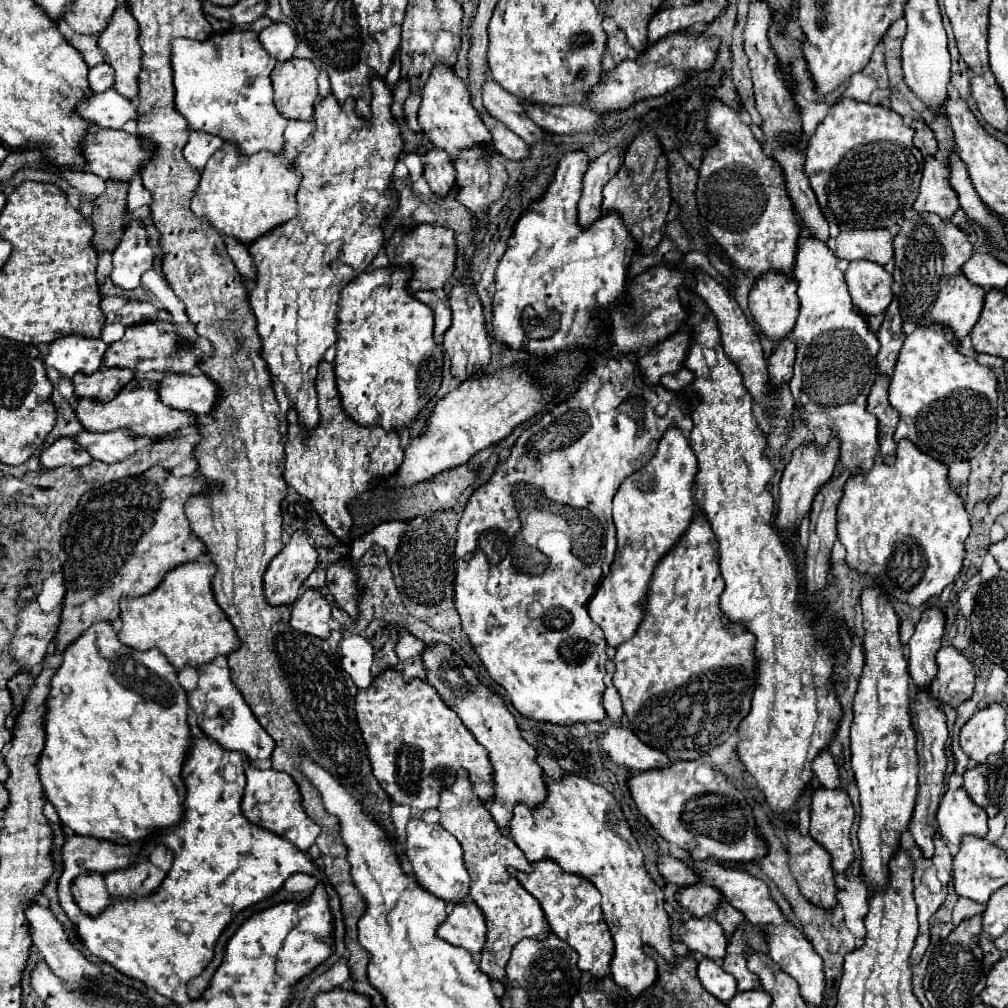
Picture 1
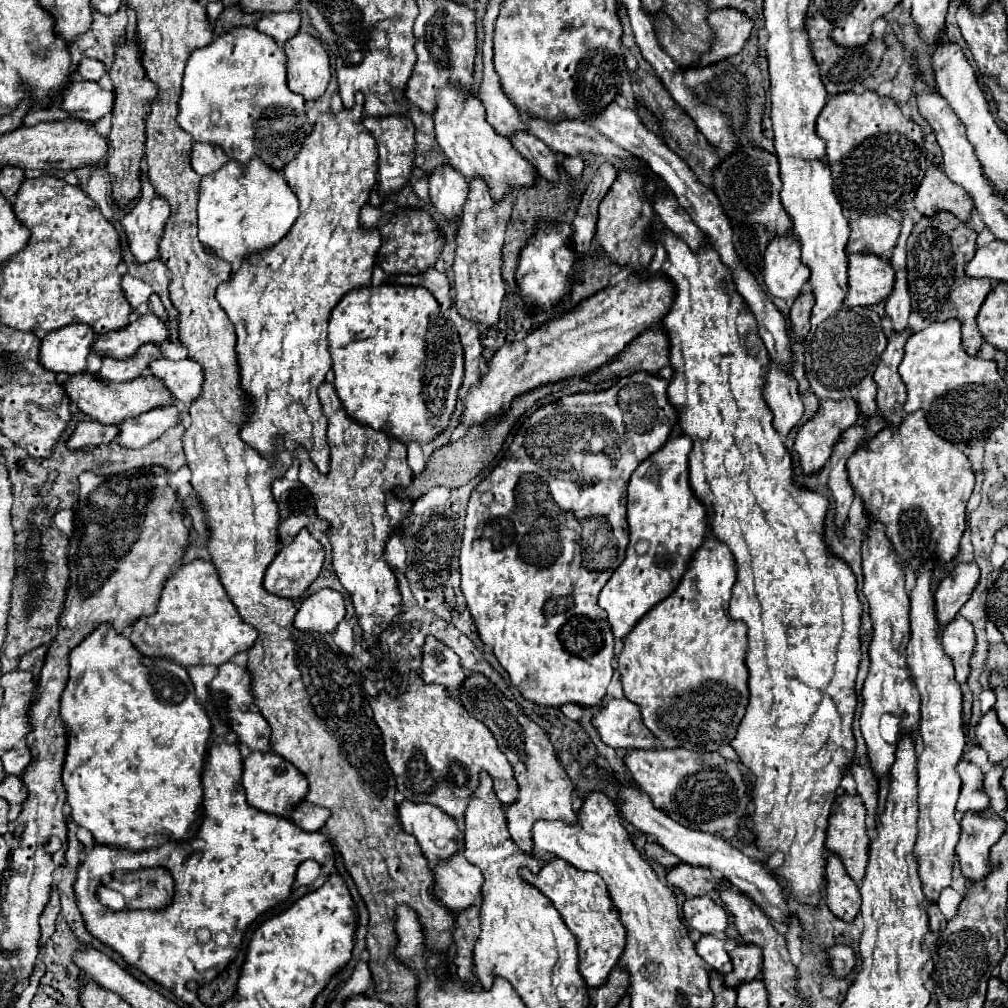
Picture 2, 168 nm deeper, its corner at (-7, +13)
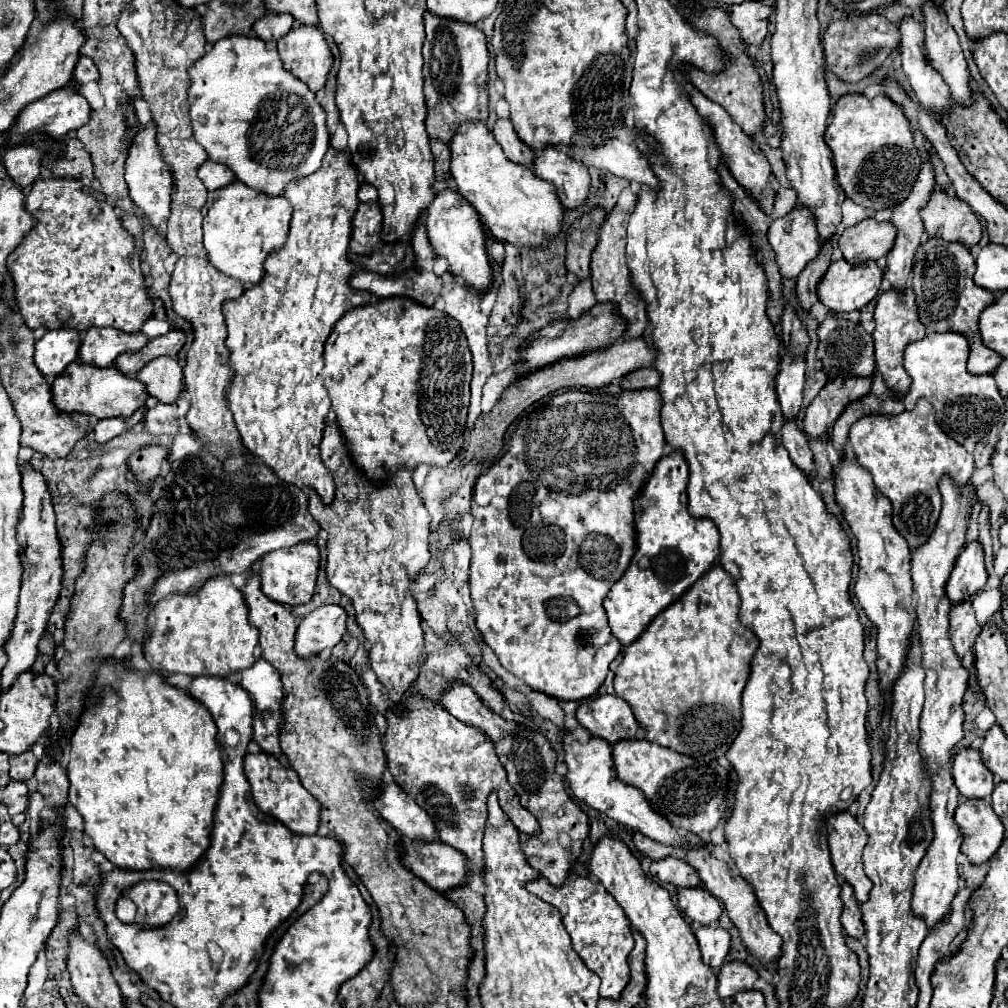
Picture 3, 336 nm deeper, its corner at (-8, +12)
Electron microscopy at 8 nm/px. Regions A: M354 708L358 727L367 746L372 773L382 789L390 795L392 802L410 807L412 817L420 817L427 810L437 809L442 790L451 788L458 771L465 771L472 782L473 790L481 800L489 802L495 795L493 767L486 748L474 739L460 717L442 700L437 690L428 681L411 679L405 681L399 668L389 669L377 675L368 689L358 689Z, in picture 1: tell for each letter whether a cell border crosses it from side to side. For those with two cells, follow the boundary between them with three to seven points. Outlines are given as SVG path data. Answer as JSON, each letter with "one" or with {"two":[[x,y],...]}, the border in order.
{"A":"one"}

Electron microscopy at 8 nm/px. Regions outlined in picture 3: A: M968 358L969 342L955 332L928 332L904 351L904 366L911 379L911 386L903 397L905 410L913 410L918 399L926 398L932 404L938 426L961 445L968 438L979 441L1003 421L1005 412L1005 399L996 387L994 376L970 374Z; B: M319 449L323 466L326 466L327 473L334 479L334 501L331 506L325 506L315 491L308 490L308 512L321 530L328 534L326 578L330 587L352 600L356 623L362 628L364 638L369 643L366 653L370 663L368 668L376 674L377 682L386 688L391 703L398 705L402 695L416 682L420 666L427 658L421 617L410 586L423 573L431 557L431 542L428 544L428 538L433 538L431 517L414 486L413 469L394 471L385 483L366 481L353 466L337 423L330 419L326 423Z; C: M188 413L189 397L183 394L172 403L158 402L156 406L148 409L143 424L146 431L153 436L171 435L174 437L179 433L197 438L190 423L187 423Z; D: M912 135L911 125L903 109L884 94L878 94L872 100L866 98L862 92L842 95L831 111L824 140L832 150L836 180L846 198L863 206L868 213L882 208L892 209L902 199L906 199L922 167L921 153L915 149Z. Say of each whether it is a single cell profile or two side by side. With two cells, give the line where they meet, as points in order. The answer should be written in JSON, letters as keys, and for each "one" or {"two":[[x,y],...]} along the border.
{"A":"one","B":"one","C":"one","D":"one"}

